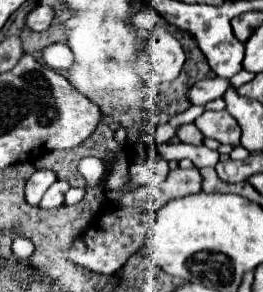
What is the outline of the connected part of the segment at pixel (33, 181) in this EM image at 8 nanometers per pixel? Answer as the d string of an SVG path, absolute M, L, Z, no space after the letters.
M36 170L36 172L28 178L28 182L26 182L26 202L28 202L30 206L36 206L36 204L42 200L44 192L46 192L54 182L56 182L56 174L54 174L52 170Z

